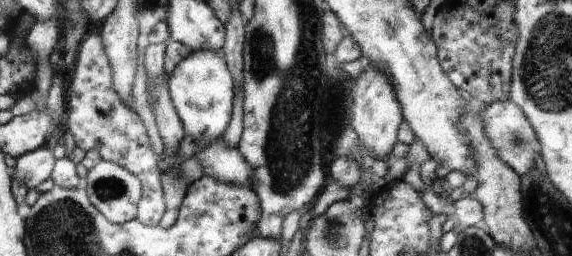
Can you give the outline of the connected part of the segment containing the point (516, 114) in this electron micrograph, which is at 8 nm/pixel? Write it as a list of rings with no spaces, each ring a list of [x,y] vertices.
[[[507,99],[507,101],[488,104],[483,115],[486,116],[491,145],[495,147],[503,163],[507,163],[520,176],[525,175],[531,167],[535,166],[535,156],[542,155],[542,143],[530,120],[527,119],[526,113],[514,101]]]

